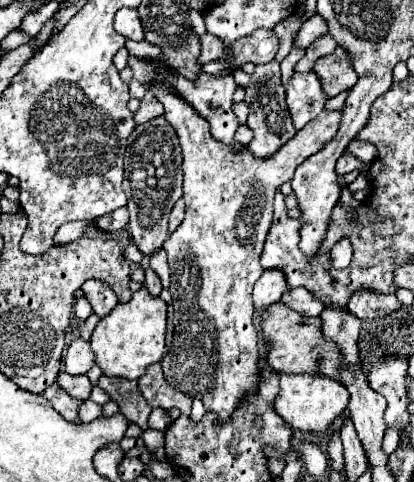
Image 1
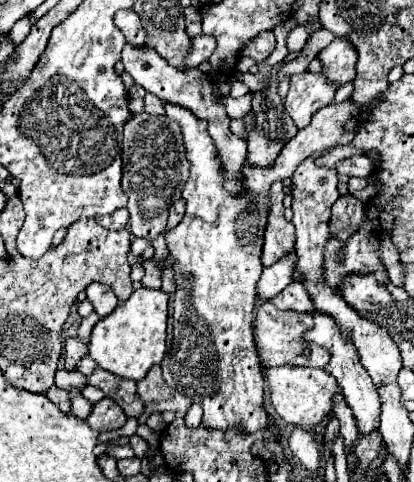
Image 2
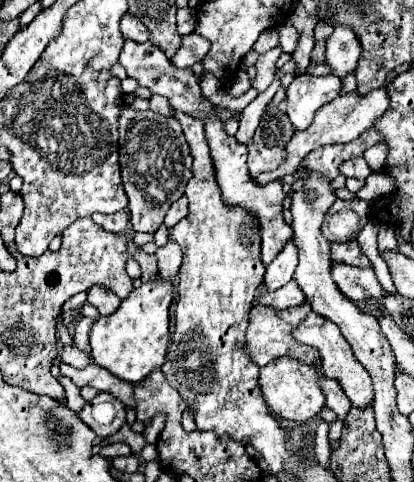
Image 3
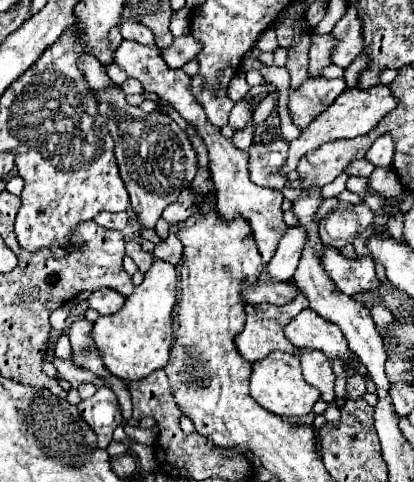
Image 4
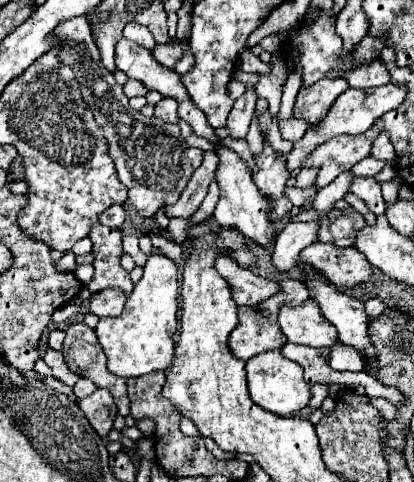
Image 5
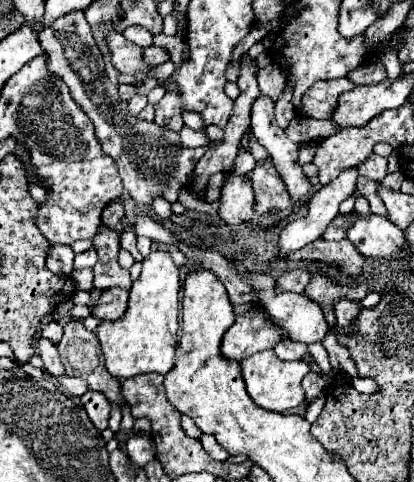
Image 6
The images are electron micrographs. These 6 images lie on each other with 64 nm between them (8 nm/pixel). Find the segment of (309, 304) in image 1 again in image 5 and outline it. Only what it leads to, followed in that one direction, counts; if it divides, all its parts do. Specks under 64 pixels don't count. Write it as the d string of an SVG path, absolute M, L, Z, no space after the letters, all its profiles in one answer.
M220 256L216 260L216 270L232 284L232 296L238 306L256 306L262 300L268 300L270 296L280 292L278 282L266 280L256 276L252 270L240 268L234 260Z

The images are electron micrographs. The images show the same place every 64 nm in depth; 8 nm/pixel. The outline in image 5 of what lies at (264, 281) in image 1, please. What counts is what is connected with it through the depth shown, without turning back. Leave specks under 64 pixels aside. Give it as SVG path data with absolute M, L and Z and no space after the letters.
M320 220L316 222L288 222L286 228L278 234L274 252L272 252L272 266L278 272L290 272L298 264L300 252L316 242Z

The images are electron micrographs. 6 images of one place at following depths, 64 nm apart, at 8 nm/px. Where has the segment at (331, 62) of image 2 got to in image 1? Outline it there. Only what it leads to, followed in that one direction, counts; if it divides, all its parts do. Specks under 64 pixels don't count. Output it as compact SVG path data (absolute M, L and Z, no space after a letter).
M336 48L334 54L320 58L314 64L314 72L320 76L324 94L328 98L334 98L344 90L350 90L358 82L358 76L352 70L350 60L342 48Z

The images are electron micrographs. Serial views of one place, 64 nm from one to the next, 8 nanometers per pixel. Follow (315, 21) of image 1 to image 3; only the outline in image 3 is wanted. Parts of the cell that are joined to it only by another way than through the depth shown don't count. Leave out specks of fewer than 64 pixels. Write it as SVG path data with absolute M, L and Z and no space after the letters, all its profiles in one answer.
M284 22L284 24L280 24L278 28L278 34L280 34L280 44L282 44L282 48L284 48L284 52L288 52L288 54L292 54L294 50L296 50L296 46L298 46L298 40L300 40L300 32L290 24L290 22Z

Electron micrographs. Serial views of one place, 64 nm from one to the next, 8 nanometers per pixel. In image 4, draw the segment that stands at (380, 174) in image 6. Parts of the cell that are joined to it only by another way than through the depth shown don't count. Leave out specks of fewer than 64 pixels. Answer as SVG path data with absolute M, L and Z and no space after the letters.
M366 158L354 160L352 164L348 164L348 168L344 168L344 172L348 176L364 176L364 178L368 178L372 174L372 170L374 170L374 166Z

